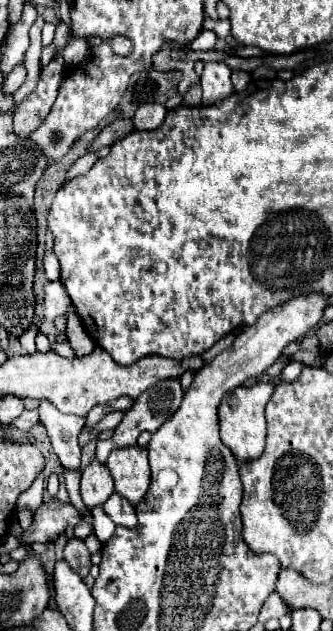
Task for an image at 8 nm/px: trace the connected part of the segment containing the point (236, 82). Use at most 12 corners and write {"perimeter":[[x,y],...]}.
{"perimeter":[[233,70],[233,86],[237,92],[245,90],[251,76],[243,70]]}

